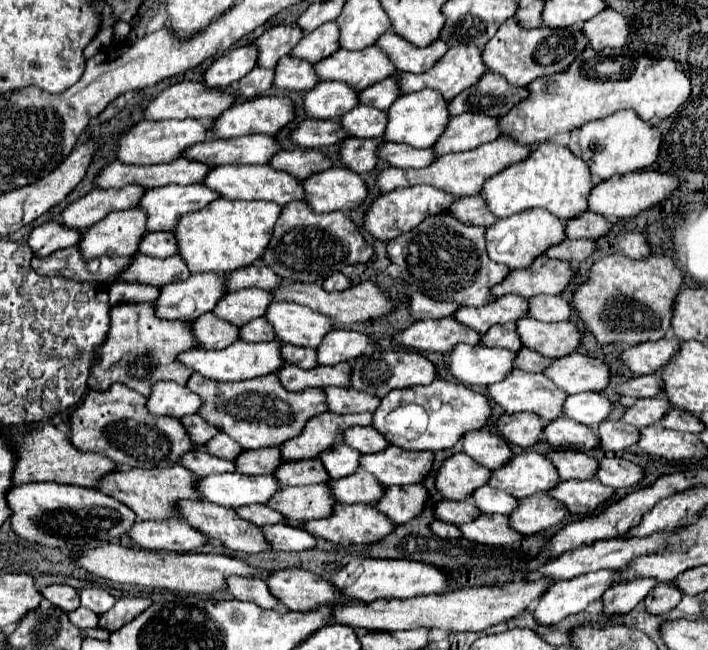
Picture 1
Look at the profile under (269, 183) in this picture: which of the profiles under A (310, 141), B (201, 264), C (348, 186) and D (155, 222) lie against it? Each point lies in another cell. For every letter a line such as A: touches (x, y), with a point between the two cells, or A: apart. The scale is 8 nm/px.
A: apart
B: touches (250, 200)
C: touches (302, 189)
D: touches (209, 189)

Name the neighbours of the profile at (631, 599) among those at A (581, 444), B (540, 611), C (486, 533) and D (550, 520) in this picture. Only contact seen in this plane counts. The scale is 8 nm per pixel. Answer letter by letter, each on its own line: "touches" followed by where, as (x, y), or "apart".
A: apart
B: touches (608, 588)
C: apart
D: apart

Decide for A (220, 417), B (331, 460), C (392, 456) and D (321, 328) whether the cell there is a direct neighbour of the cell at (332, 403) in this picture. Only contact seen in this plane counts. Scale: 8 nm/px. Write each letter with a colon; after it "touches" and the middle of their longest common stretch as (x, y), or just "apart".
A: touches (324, 399)
B: apart
C: apart
D: apart

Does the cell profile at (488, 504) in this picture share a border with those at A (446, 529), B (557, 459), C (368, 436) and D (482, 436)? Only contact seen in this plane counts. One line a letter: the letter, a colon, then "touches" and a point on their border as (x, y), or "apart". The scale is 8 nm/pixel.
A: apart
B: apart
C: apart
D: apart

